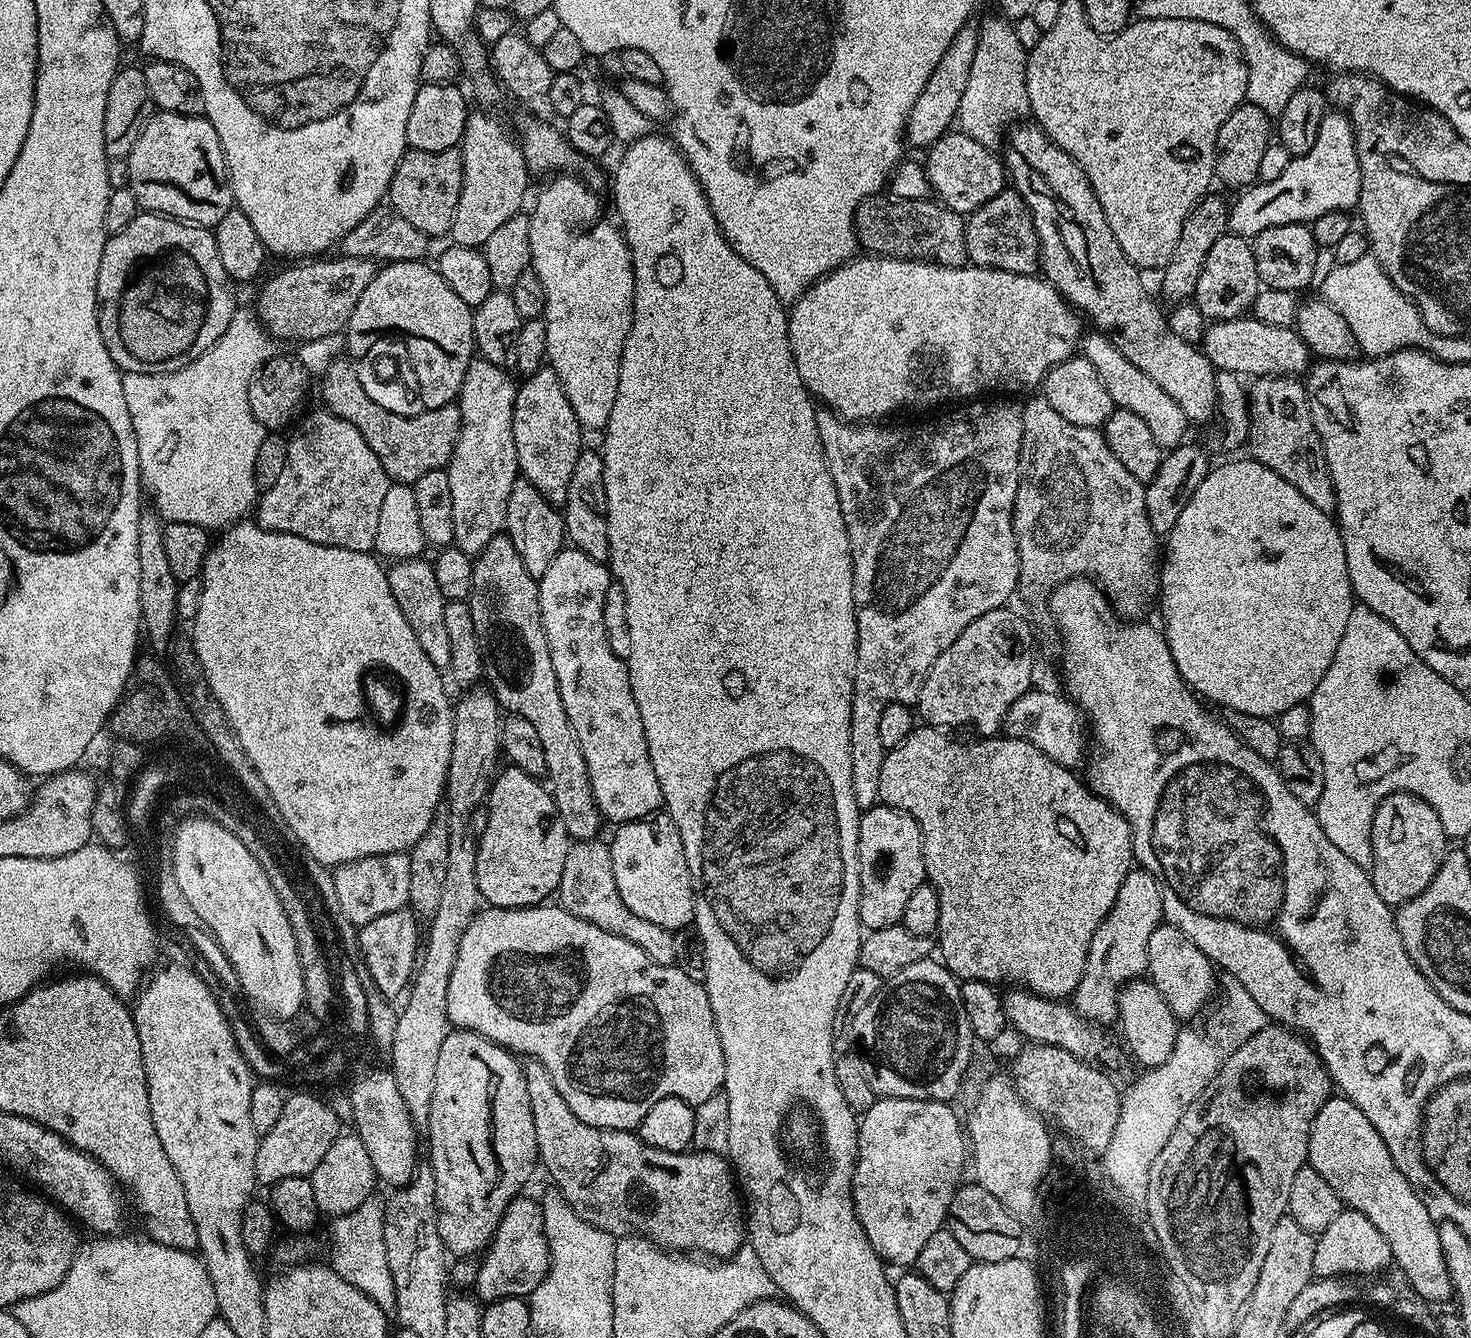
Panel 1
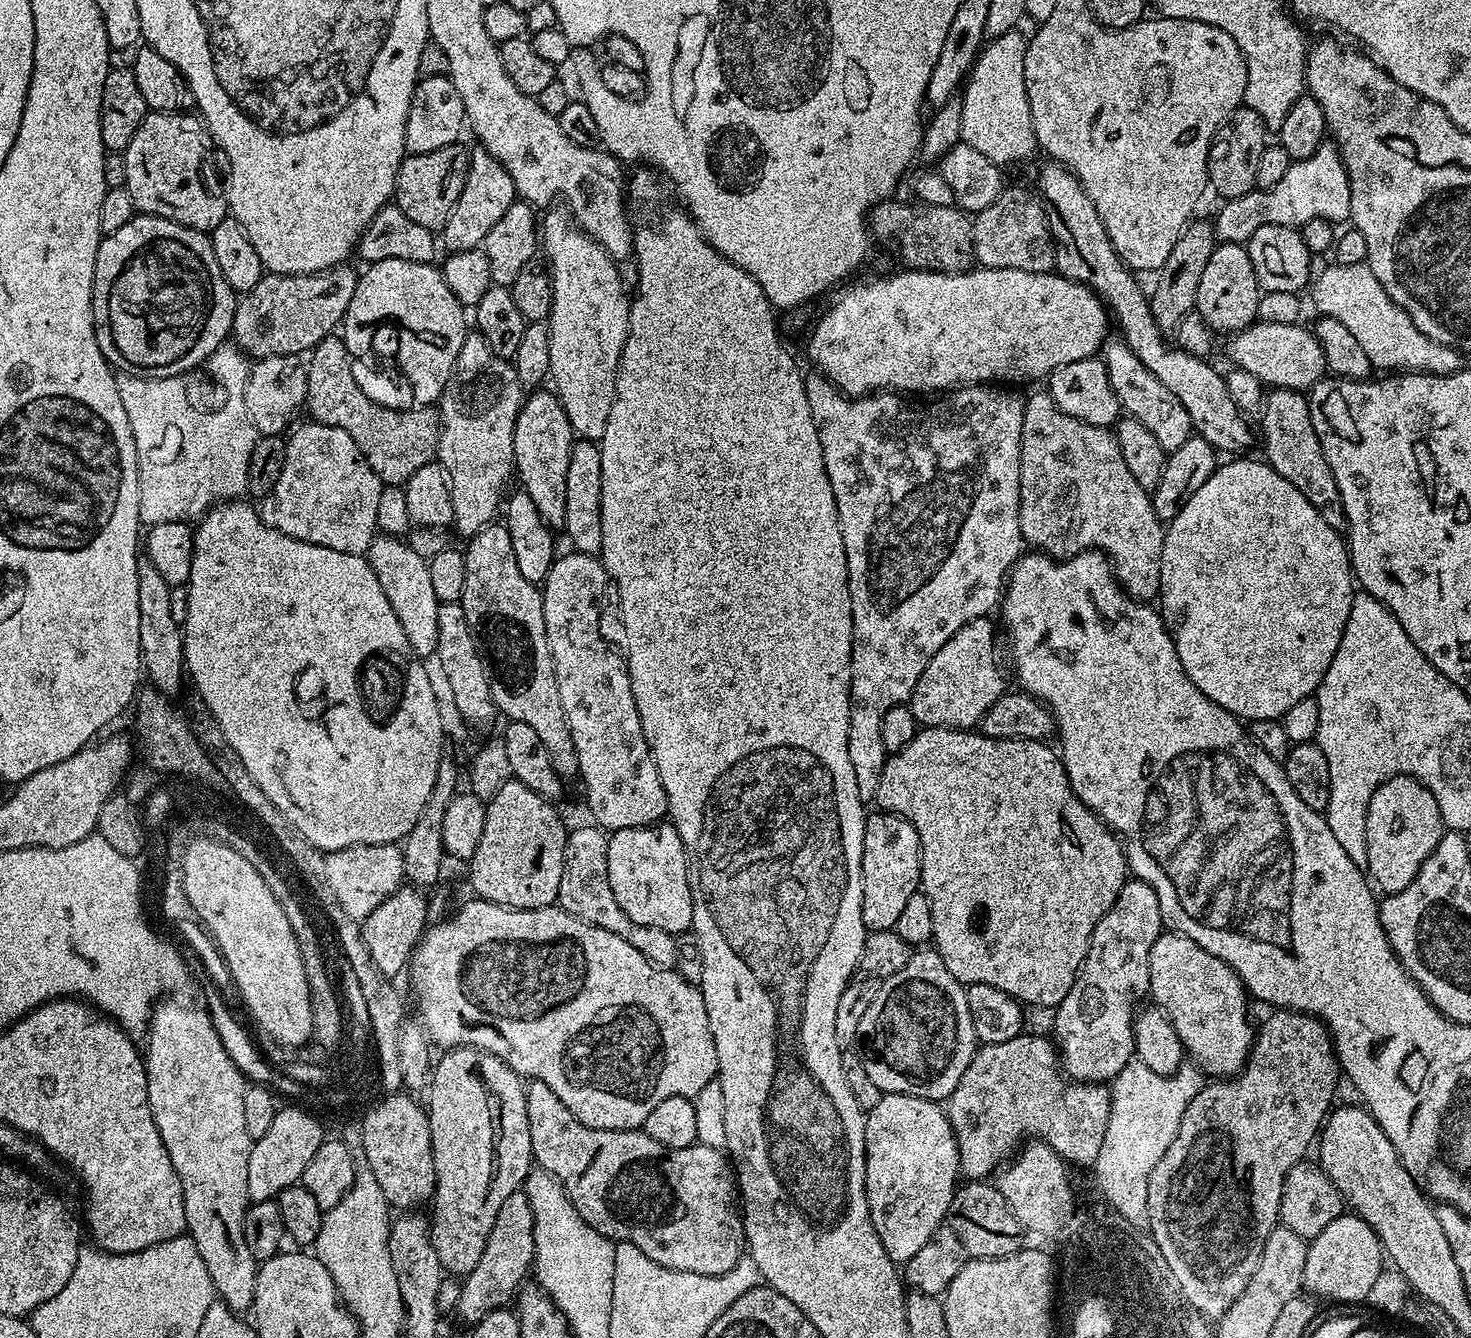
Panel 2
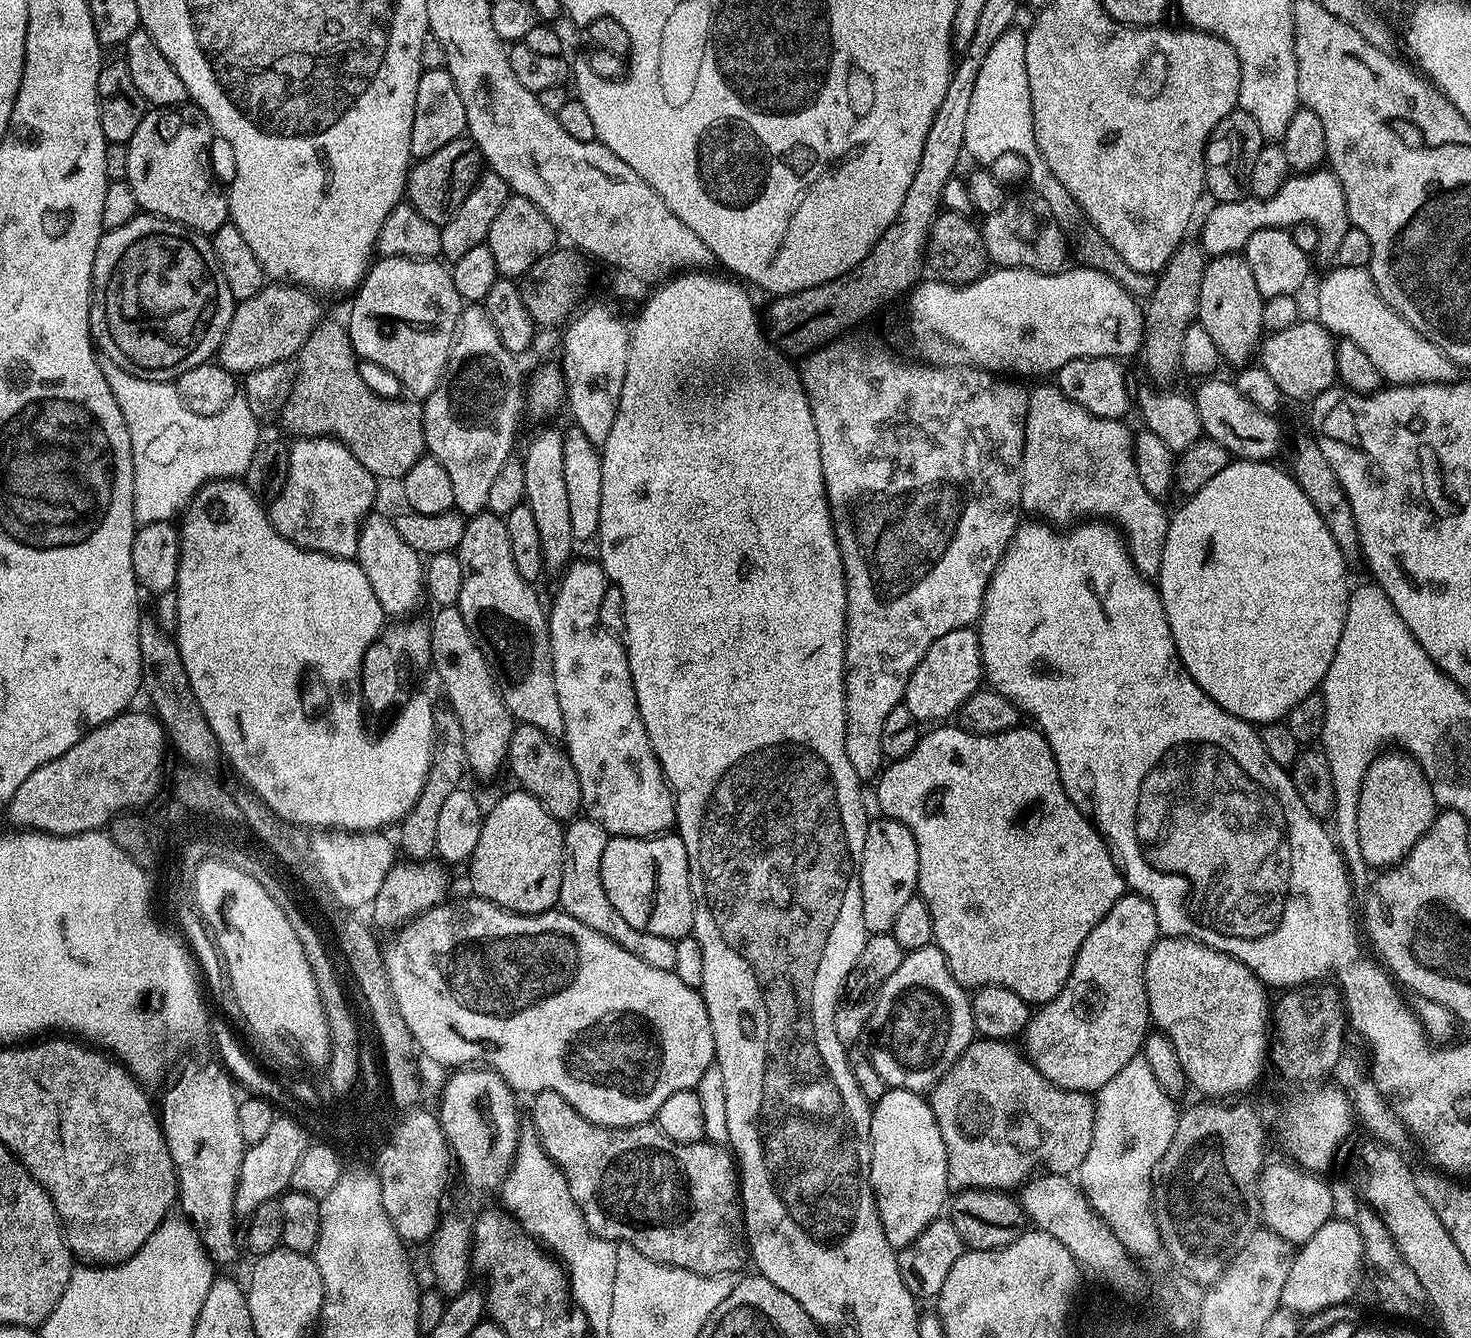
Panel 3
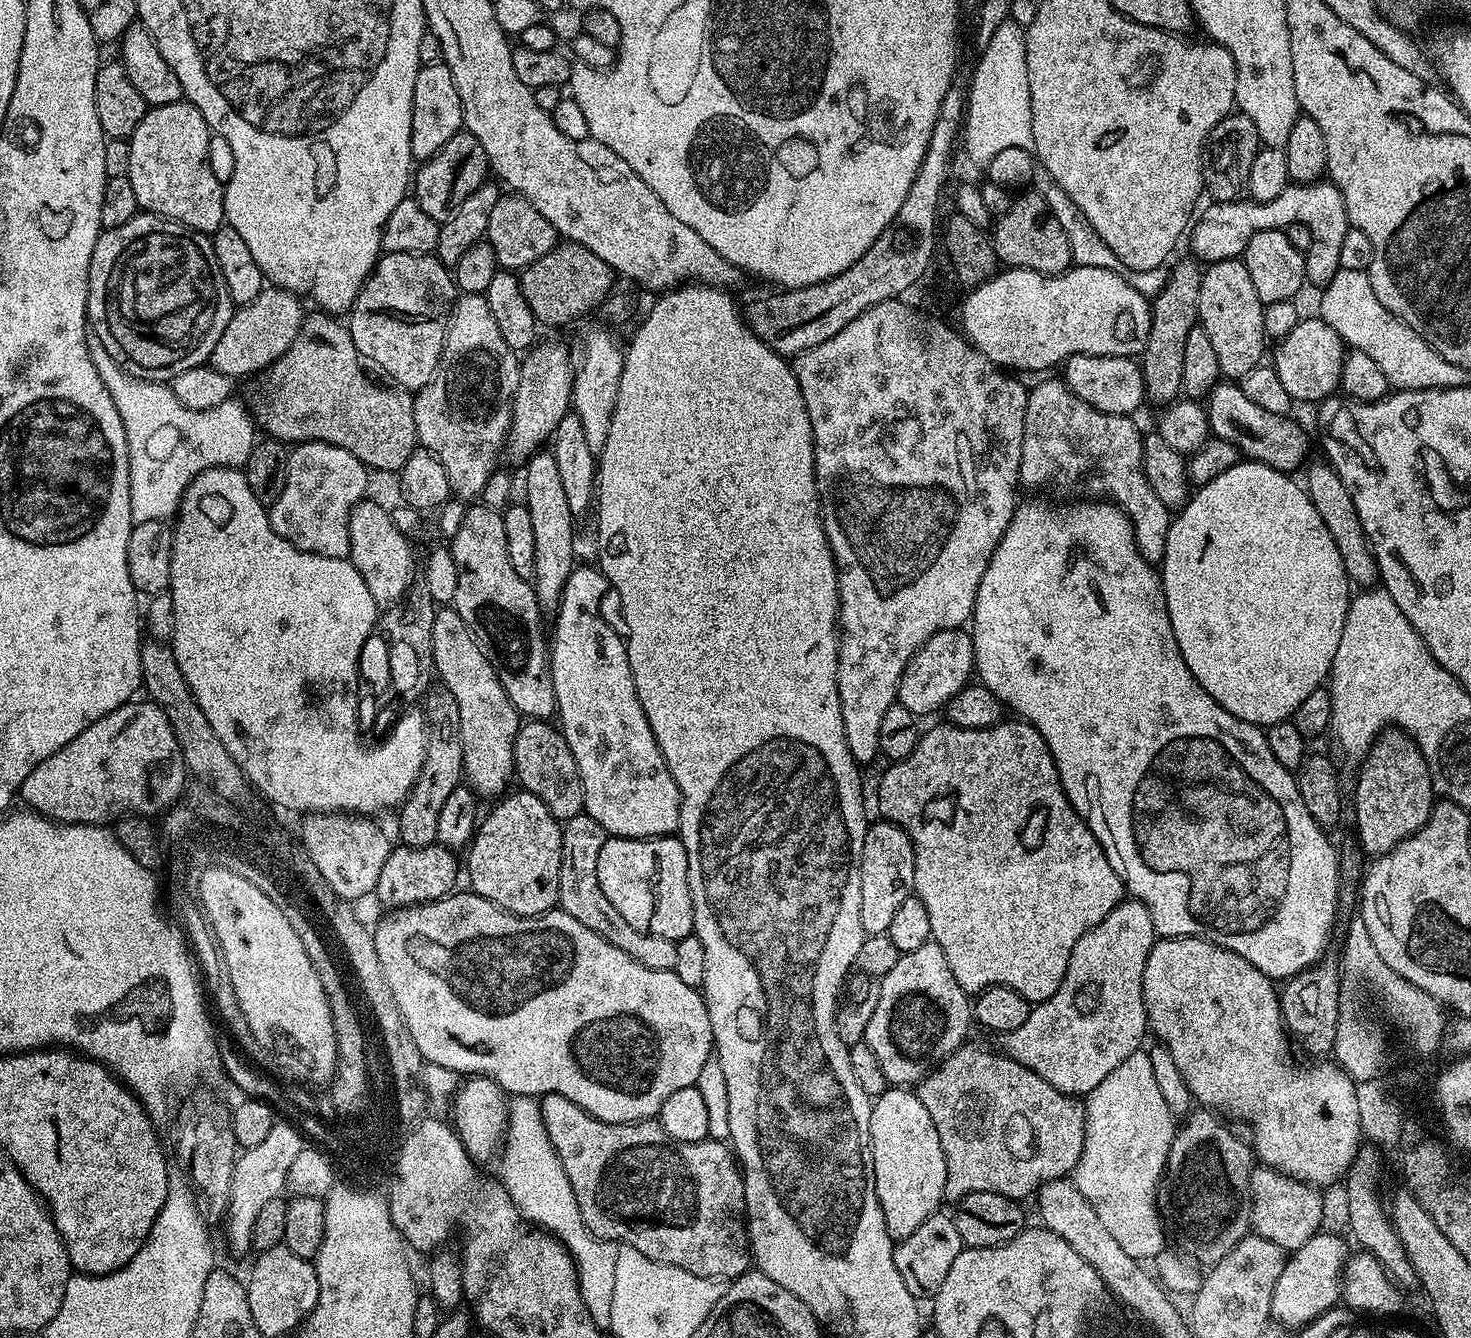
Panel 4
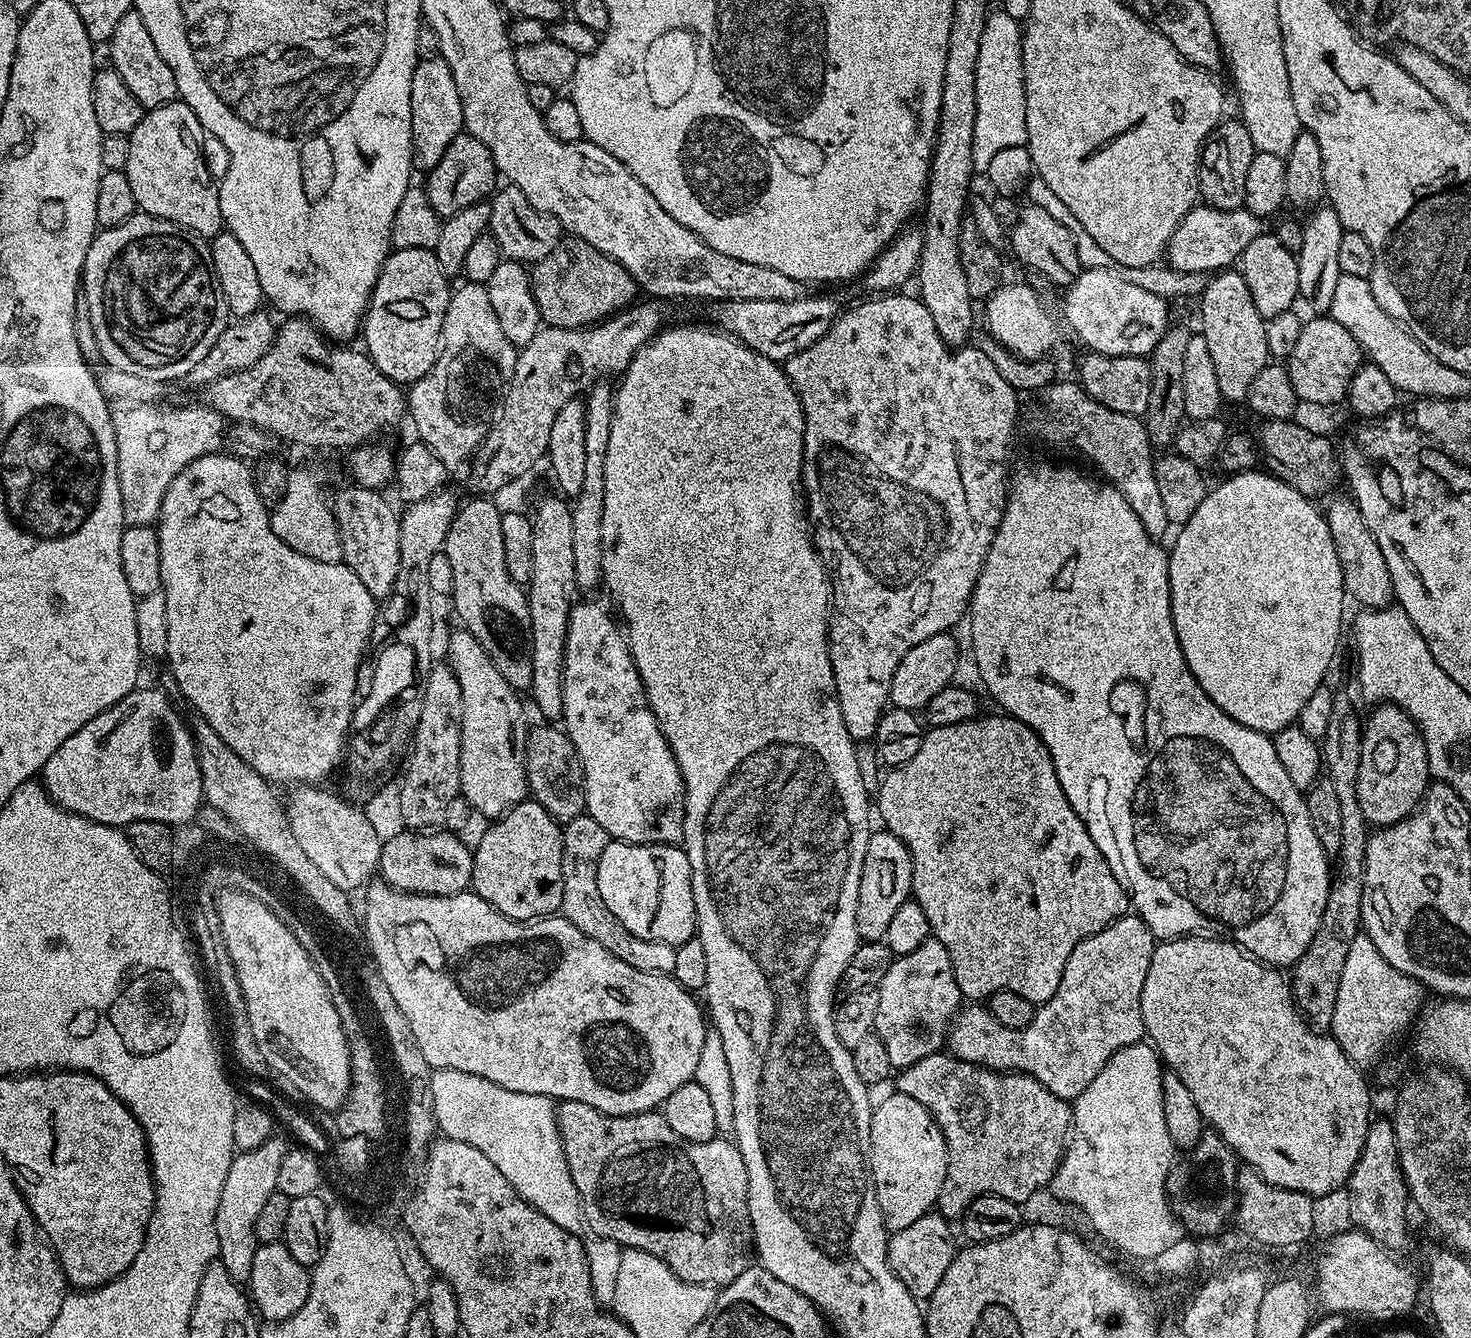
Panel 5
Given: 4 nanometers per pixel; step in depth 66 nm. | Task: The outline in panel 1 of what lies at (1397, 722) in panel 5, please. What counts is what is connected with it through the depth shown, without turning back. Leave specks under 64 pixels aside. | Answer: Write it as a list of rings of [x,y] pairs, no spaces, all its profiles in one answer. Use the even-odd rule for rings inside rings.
[[[1413,792],[1390,794],[1376,807],[1372,823],[1372,863],[1370,875],[1378,898],[1389,906],[1413,900],[1438,874],[1450,845],[1446,822],[1438,818],[1434,806]],[[1445,832],[1445,833],[1444,833]]]

